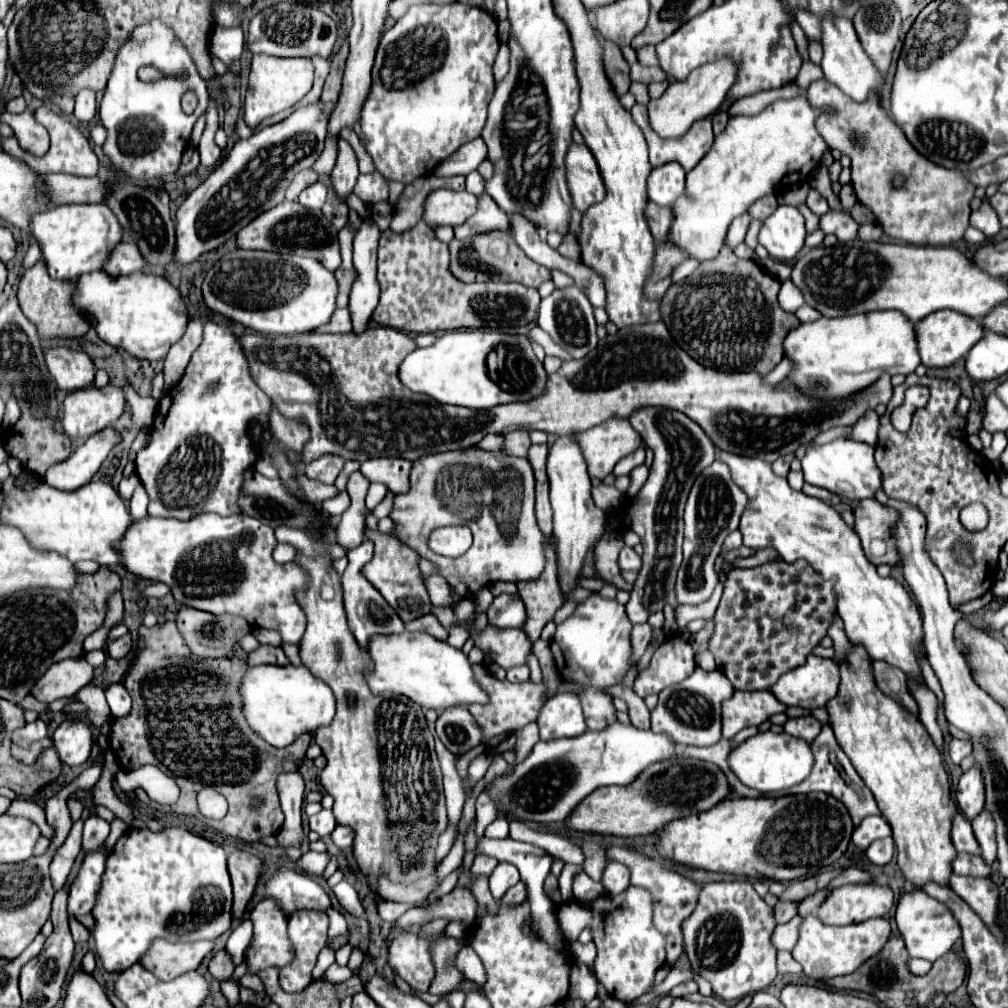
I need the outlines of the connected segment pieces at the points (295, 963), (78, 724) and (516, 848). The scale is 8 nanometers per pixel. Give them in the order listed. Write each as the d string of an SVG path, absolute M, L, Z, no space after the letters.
M299 911L299 915L289 917L287 935L291 947L295 947L295 959L279 973L279 985L285 993L299 993L311 985L311 971L317 963L319 951L327 941L329 919L325 911Z
M65 719L53 735L53 745L65 765L83 765L93 747L91 723L87 719Z
M481 837L479 843L477 843L477 849L475 849L477 855L493 855L497 857L499 861L509 861L513 863L519 873L521 873L521 879L527 883L527 889L529 889L529 895L527 899L531 901L531 915L533 915L533 931L545 939L549 945L563 945L567 951L571 951L571 945L561 939L561 933L559 933L559 925L557 923L543 923L543 881L545 877L549 875L551 871L551 865L555 861L553 855L549 855L545 849L541 847L535 847L535 845L529 845L529 843L521 843L521 841L515 841L511 837L505 837L505 839L489 839L489 837Z

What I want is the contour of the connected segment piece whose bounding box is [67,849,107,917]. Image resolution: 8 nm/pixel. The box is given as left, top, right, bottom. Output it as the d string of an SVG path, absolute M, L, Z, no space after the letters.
M99 849L97 853L85 855L83 867L69 891L69 903L67 903L69 917L91 913L99 885L101 885L101 875L105 871L105 859L107 855L103 853L103 849Z

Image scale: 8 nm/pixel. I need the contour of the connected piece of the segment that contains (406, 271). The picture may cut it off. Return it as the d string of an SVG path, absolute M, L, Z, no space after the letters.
M419 221L413 229L405 233L395 233L391 229L381 233L379 239L379 265L377 279L381 281L381 299L377 305L375 323L407 331L407 333L435 333L461 327L523 327L529 325L539 309L539 293L527 289L521 283L463 283L455 279L449 271L449 247L435 237L433 227Z

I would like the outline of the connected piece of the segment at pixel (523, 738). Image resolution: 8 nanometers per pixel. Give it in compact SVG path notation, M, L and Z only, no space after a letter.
M527 723L527 727L523 727L523 731L517 731L515 733L515 737L517 737L517 761L515 761L515 765L523 759L523 757L527 757L529 755L529 751L533 749L533 745L539 741L539 729L537 729L537 723Z

